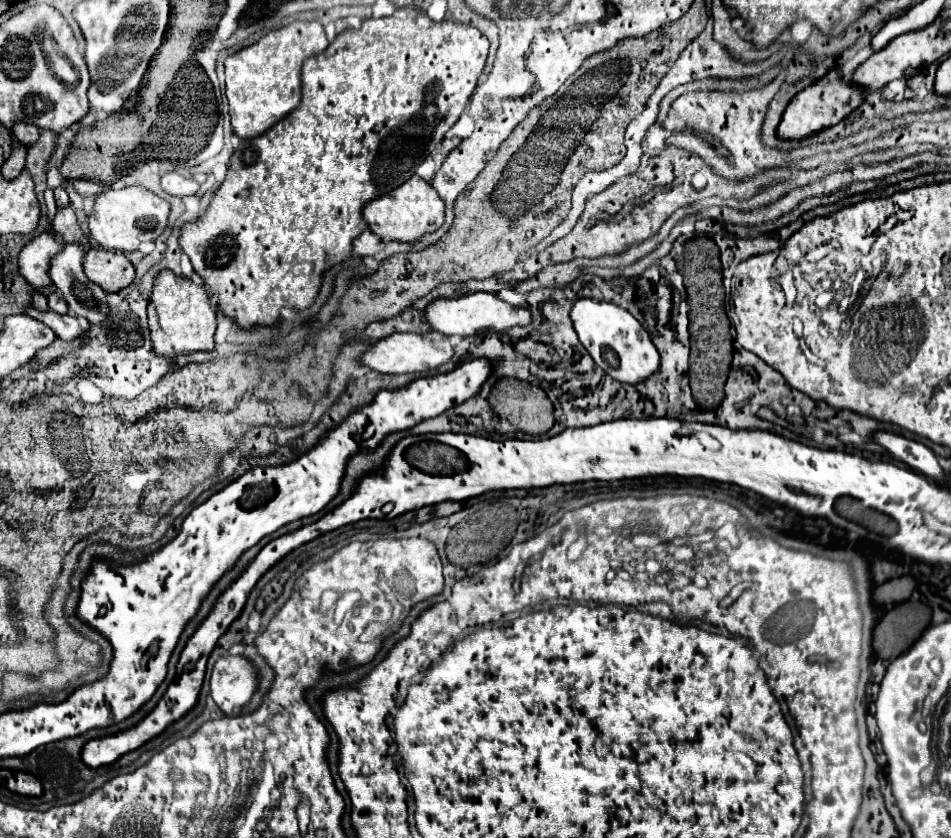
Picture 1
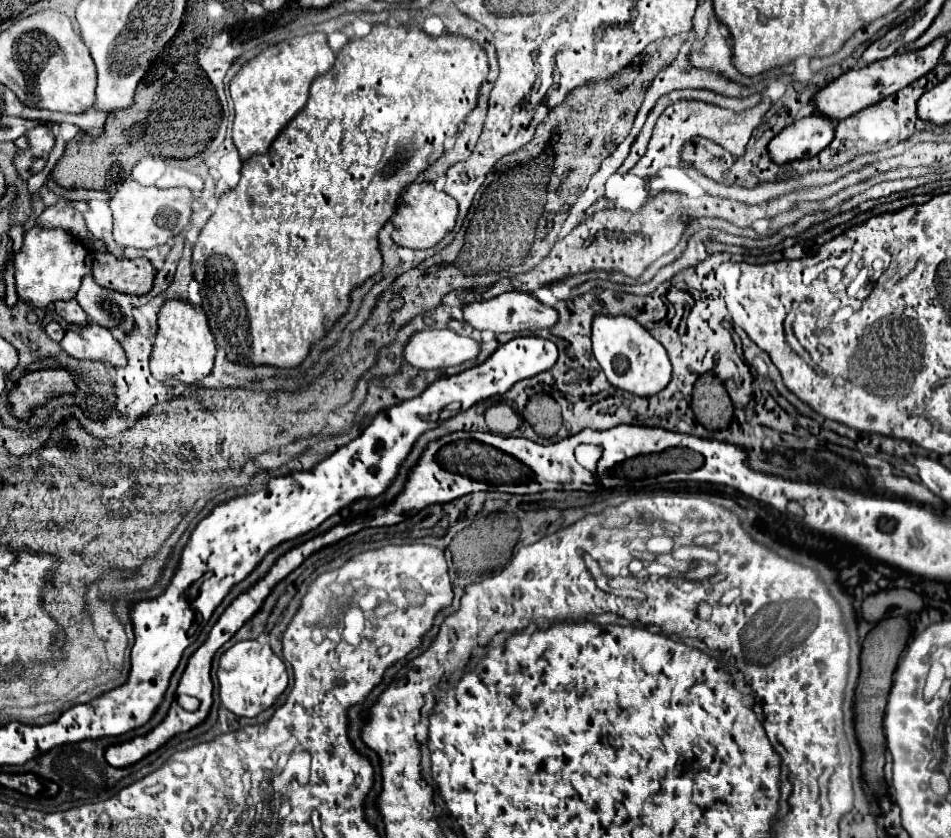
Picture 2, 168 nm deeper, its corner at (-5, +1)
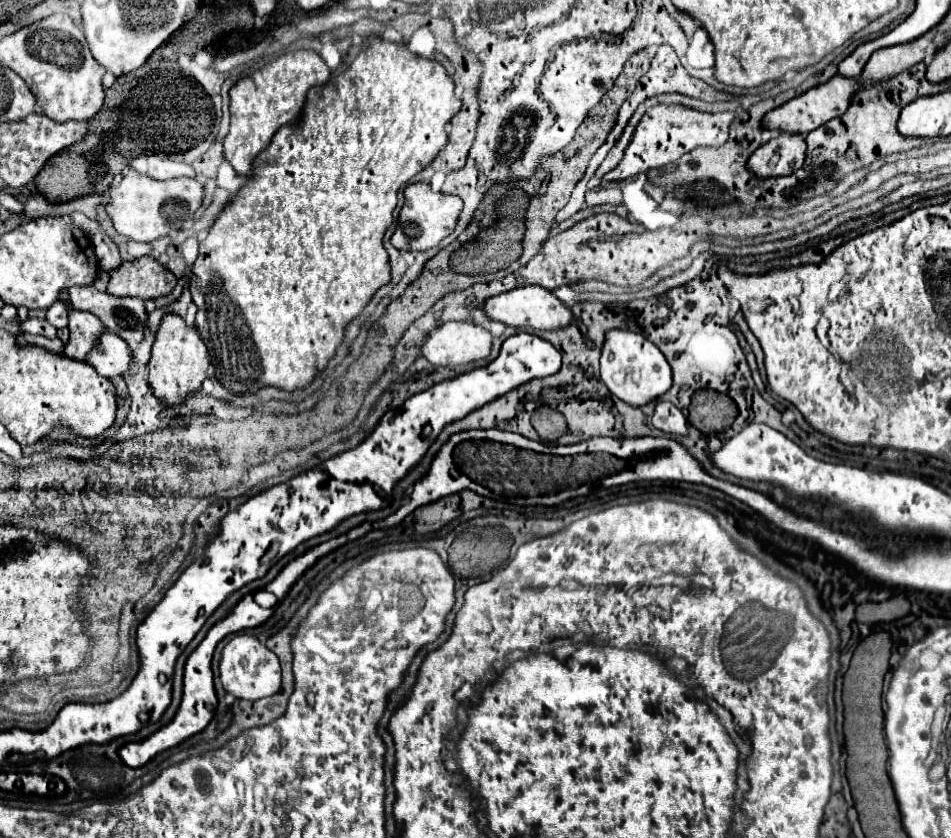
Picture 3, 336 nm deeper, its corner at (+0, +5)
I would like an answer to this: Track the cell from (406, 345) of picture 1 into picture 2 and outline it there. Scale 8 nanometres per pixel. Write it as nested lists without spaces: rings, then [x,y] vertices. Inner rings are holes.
[[[449,329],[419,331],[407,341],[403,359],[417,369],[447,369],[477,357],[479,345]]]

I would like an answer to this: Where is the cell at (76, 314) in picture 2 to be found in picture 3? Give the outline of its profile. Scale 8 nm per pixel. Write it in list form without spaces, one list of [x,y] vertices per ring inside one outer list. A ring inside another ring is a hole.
[[[72,309],[68,329],[70,329],[70,339],[64,345],[64,355],[80,361],[86,359],[86,355],[98,345],[100,335],[106,331],[104,323],[96,315],[76,309]]]

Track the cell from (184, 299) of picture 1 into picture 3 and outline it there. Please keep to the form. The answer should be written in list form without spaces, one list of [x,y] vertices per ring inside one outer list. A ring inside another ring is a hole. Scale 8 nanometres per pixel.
[[[166,315],[160,331],[156,335],[152,357],[148,363],[148,383],[154,391],[154,395],[166,405],[180,405],[184,399],[192,393],[196,393],[202,387],[202,381],[206,379],[206,369],[210,365],[208,351],[204,347],[204,341],[200,339],[196,329],[188,329],[184,319],[178,315]]]

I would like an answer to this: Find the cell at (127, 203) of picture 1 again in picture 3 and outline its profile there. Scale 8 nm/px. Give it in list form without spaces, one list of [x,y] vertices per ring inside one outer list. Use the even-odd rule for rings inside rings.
[[[145,153],[130,162],[141,173],[126,169],[122,181],[116,187],[110,187],[112,201],[106,205],[116,231],[136,241],[154,241],[166,237],[170,231],[184,229],[204,201],[204,185],[194,177],[176,177],[168,181],[156,181],[148,177],[148,159],[151,154]]]

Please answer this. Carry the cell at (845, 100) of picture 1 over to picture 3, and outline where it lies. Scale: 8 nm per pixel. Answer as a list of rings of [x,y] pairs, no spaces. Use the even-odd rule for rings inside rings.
[[[778,135],[752,153],[746,169],[758,179],[790,175],[802,167],[804,155],[804,135]]]

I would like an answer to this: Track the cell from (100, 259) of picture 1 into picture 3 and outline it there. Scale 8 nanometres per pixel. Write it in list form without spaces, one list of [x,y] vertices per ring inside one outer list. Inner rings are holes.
[[[140,257],[122,263],[120,269],[110,273],[108,293],[118,297],[158,299],[176,287],[176,277],[152,257]]]

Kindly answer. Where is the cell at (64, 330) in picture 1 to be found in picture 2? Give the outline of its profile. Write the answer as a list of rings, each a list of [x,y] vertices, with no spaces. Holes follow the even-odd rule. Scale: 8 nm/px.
[[[69,323],[61,347],[67,355],[77,359],[93,359],[117,367],[125,365],[125,353],[121,351],[117,339],[113,339],[109,329],[97,323],[87,323],[87,325]]]

